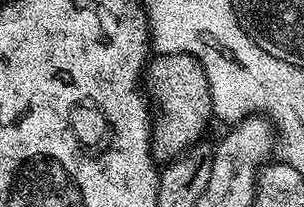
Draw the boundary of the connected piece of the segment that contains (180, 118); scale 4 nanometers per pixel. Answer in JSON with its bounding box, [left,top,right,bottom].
[145,51,213,163]

